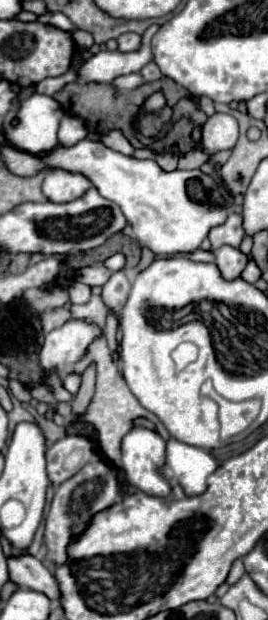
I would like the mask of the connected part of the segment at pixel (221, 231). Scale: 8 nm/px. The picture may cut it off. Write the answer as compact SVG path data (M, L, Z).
M230 214L228 220L216 228L210 230L208 234L208 240L212 242L212 248L218 250L220 246L228 244L232 248L238 248L240 242L244 238L244 228L242 228L242 216L240 214Z

